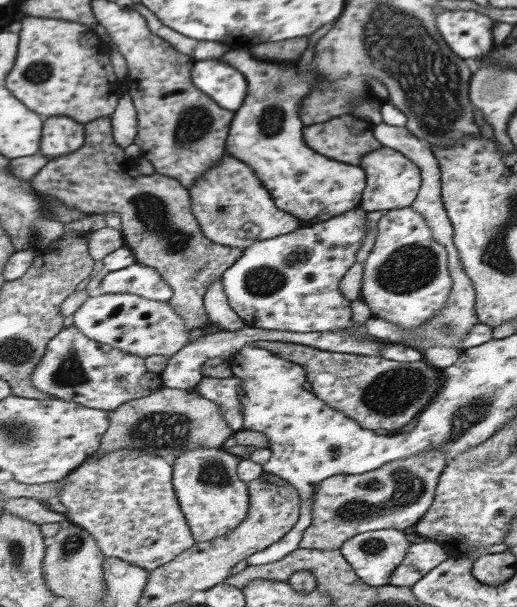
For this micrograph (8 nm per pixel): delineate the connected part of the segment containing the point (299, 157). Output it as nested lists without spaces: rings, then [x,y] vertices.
[[[232,50],[222,55],[222,60],[234,66],[248,82],[244,102],[234,111],[225,151],[244,161],[261,180],[262,188],[273,199],[276,208],[298,219],[303,226],[329,220],[342,212],[353,211],[361,203],[365,189],[365,172],[358,166],[348,166],[314,154],[304,146],[301,132],[299,105],[318,84],[316,72],[292,70],[286,64],[260,62],[248,52]]]

